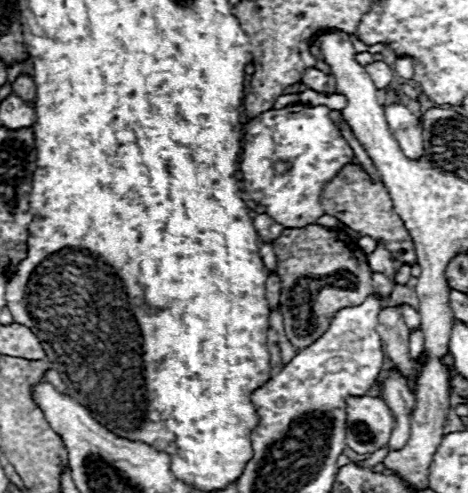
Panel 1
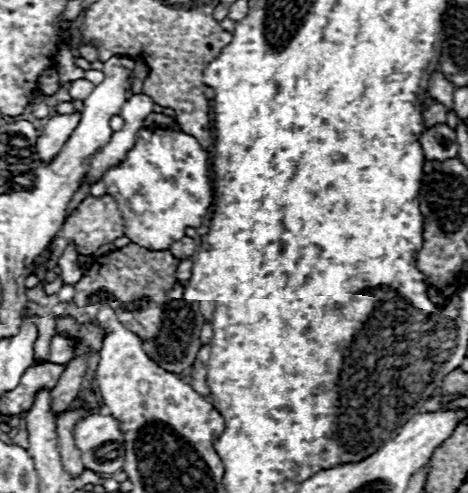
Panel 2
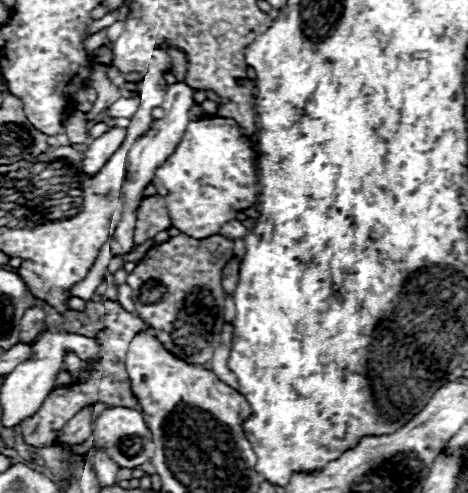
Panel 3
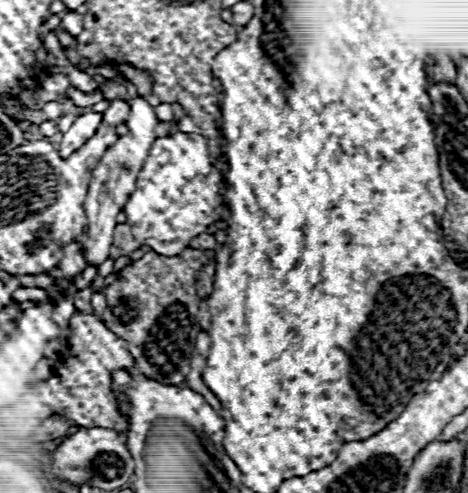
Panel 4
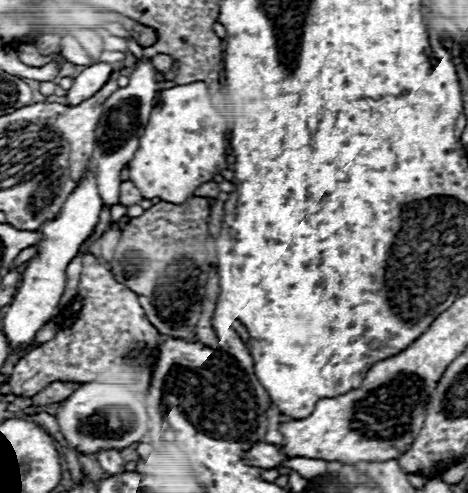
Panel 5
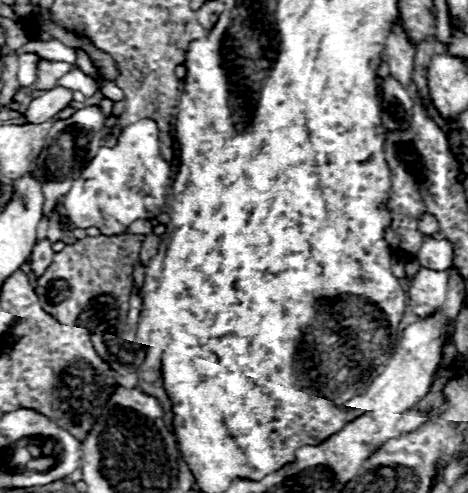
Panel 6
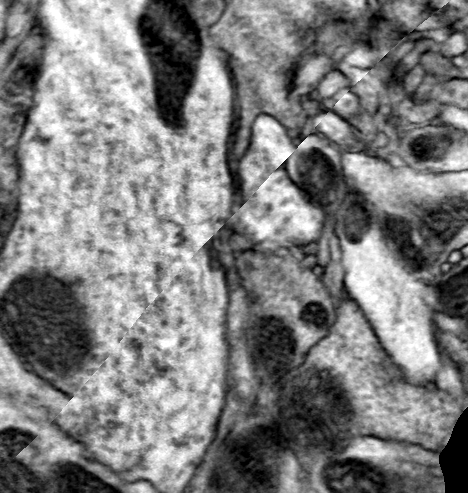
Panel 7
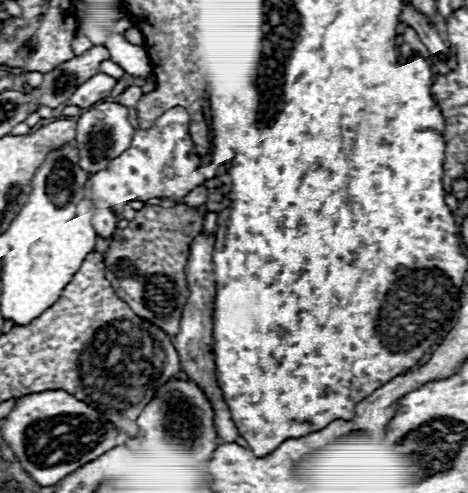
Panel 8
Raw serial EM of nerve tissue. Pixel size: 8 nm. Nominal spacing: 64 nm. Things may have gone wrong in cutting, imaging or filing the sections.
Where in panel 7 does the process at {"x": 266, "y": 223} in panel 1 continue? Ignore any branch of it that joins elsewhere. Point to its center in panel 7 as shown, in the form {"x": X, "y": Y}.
{"x": 240, "y": 242}

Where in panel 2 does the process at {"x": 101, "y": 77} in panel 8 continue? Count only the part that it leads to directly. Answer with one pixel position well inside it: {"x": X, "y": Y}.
{"x": 52, "y": 137}

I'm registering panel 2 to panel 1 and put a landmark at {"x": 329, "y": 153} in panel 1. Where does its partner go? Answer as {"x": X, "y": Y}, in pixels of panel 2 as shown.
{"x": 126, "y": 174}

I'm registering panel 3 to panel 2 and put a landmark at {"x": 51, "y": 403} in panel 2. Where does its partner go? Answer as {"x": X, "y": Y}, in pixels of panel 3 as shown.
{"x": 74, "y": 428}

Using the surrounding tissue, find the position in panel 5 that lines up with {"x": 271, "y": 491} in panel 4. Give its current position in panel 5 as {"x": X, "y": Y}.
{"x": 302, "y": 416}

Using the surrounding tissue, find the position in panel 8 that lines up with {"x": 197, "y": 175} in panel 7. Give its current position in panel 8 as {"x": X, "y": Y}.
{"x": 267, "y": 157}

